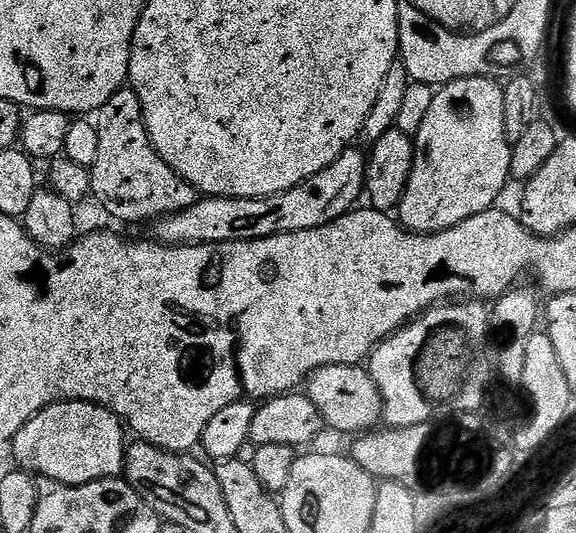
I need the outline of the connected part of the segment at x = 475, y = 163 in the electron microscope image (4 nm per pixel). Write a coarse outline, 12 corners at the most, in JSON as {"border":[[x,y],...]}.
{"border":[[503,83],[441,87],[396,218],[435,234],[510,177]]}

